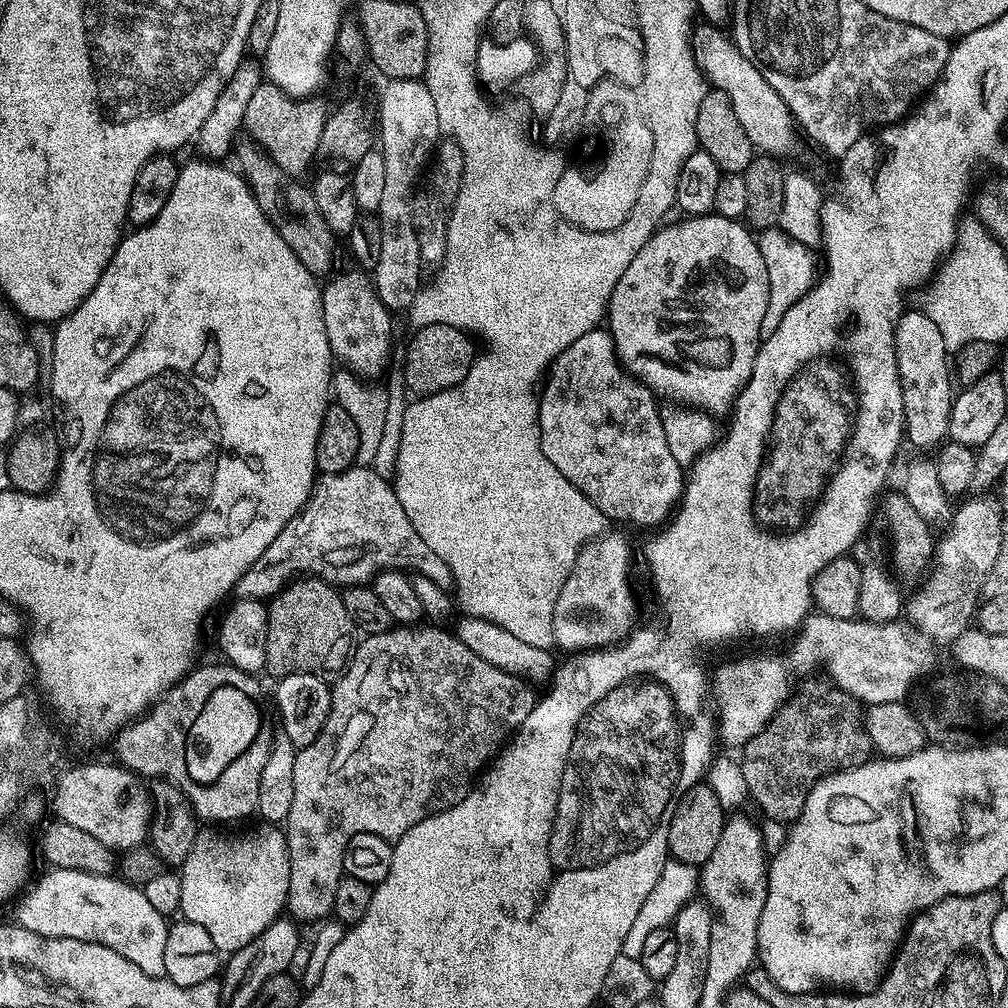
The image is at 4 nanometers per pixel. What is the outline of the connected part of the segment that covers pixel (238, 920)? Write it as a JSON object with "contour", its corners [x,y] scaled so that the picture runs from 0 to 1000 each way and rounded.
{"contour":[[[262,819],[259,825],[250,825],[247,829],[214,830],[210,825],[199,824],[185,855],[178,858],[177,868],[181,875],[179,905],[182,912],[200,919],[200,923],[208,927],[212,938],[220,946],[235,944],[240,942],[240,938],[244,938],[244,935],[252,935],[252,931],[260,927],[264,919],[279,912],[283,904],[288,883],[285,828],[274,819]]]}

